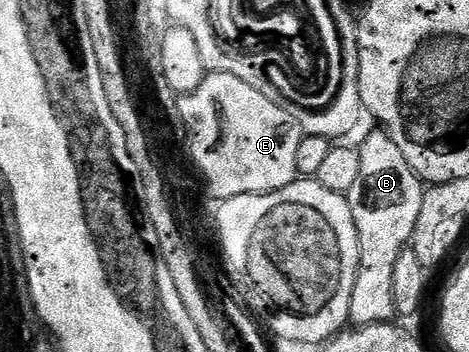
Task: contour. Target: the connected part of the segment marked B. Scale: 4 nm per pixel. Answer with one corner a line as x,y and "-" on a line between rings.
376,128
364,143
359,143
358,149
362,172
358,172
354,188
346,195
360,237
360,267
350,300
350,322
356,328
391,323
397,317
394,268
398,258
409,249
426,189
410,164
406,164
406,156
402,156
398,144
383,129

